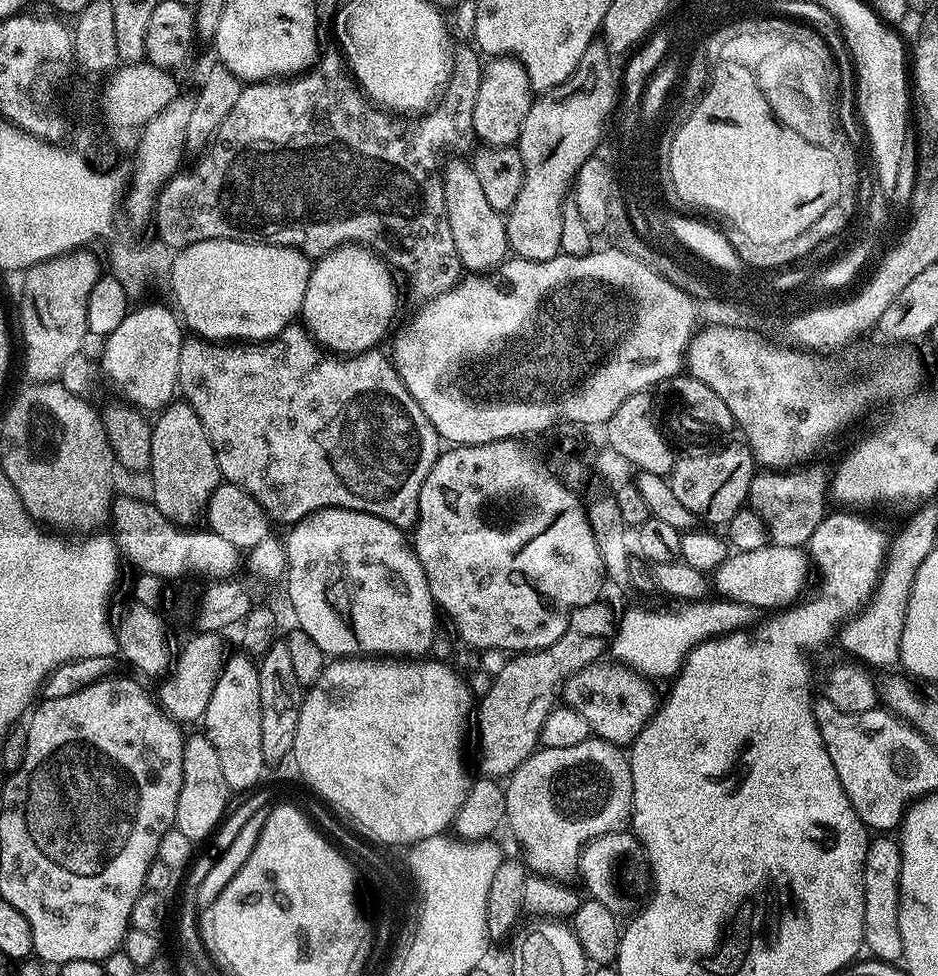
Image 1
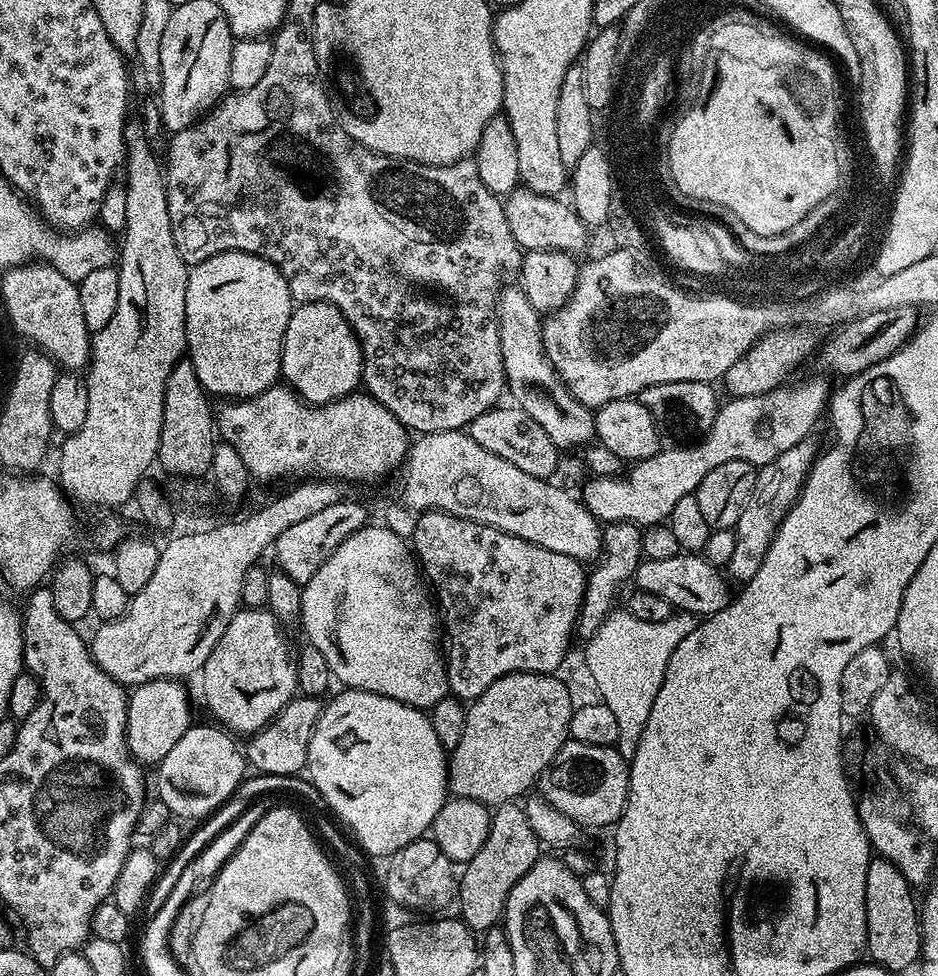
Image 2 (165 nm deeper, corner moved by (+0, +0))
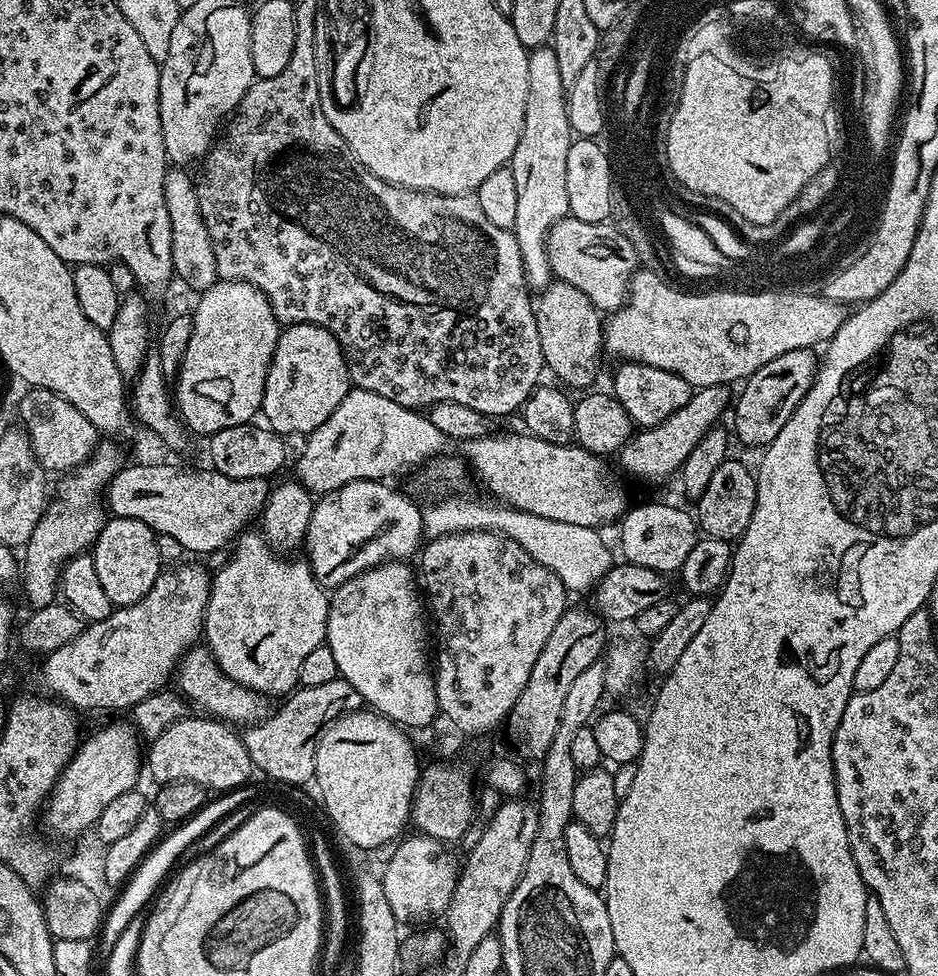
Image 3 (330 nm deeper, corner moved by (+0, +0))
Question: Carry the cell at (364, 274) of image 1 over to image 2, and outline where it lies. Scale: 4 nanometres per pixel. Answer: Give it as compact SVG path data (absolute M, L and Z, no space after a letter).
M301 304L293 307L284 335L280 374L287 387L305 404L313 406L341 400L361 387L364 359L360 343L352 333L348 320L334 305Z

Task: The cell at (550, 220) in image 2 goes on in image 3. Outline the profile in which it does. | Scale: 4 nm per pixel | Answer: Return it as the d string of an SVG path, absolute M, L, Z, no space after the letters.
M571 214L565 216L548 231L548 257L553 277L556 280L564 280L570 286L582 290L582 294L586 294L593 306L604 314L611 314L624 305L625 300L628 299L632 277L638 268L634 246L617 230L613 223L582 222L575 220Z

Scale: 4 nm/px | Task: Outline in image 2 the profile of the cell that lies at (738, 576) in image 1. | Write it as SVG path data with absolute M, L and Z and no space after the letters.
M683 550L674 554L674 558L641 559L634 577L635 587L639 591L658 594L666 598L666 602L670 602L673 609L681 613L695 614L700 618L713 616L728 605L730 592L728 593L727 583L729 584L729 581L725 573L717 565L705 560L703 555Z

